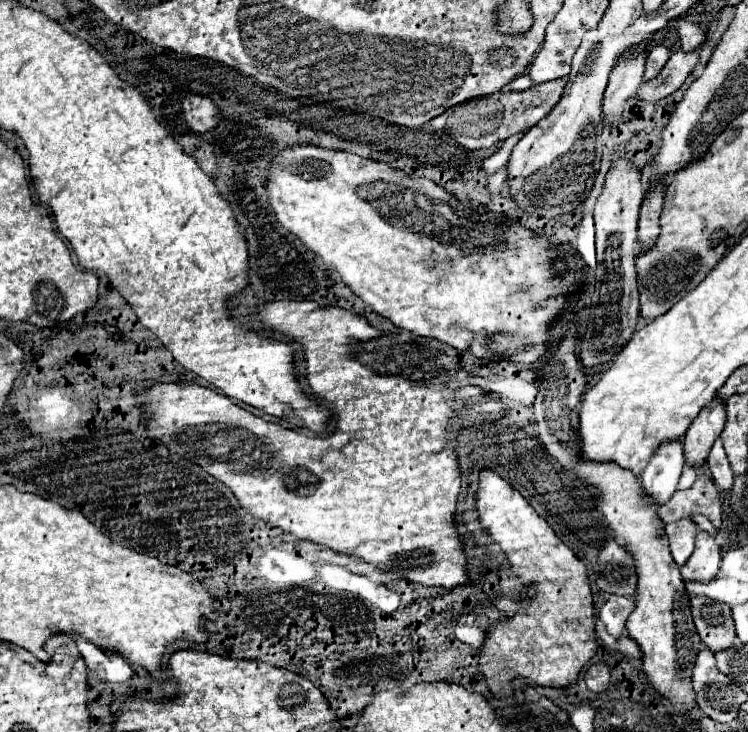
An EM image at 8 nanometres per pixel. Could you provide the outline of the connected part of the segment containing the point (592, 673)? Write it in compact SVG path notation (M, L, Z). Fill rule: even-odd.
M604 663L592 665L592 667L586 671L584 679L586 679L586 685L588 685L590 691L594 691L594 693L604 691L604 689L608 687L608 679L610 679L610 677L608 677L608 665L604 665Z

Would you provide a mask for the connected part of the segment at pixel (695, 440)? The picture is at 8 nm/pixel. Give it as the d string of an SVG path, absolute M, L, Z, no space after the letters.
M714 399L708 407L700 411L700 415L686 431L684 437L686 465L702 467L706 463L706 455L710 453L714 441L720 437L724 423L726 423L726 409L718 399Z

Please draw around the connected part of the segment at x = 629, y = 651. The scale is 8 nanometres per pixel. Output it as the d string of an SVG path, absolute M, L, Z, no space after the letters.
M624 635L624 637L620 637L618 639L618 649L620 649L620 653L624 653L626 657L634 657L634 659L640 659L640 647L636 645L636 641L634 639L630 639L628 635Z

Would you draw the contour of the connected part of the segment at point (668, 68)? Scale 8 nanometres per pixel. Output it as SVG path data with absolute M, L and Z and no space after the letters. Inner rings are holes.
M682 49L672 53L672 57L664 65L664 69L658 73L658 77L644 81L636 97L642 101L660 101L672 95L686 81L686 77L694 71L698 55L700 55L700 49L694 53L684 53Z

